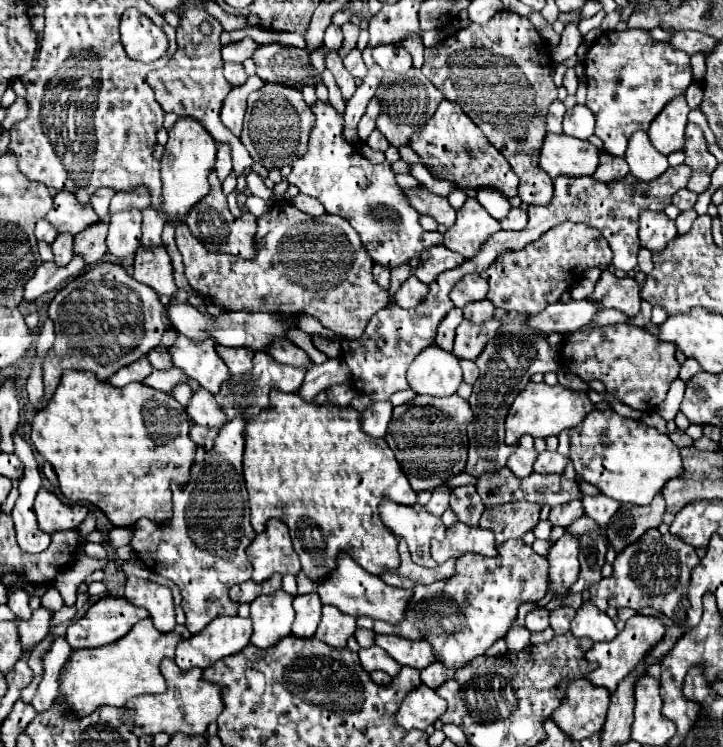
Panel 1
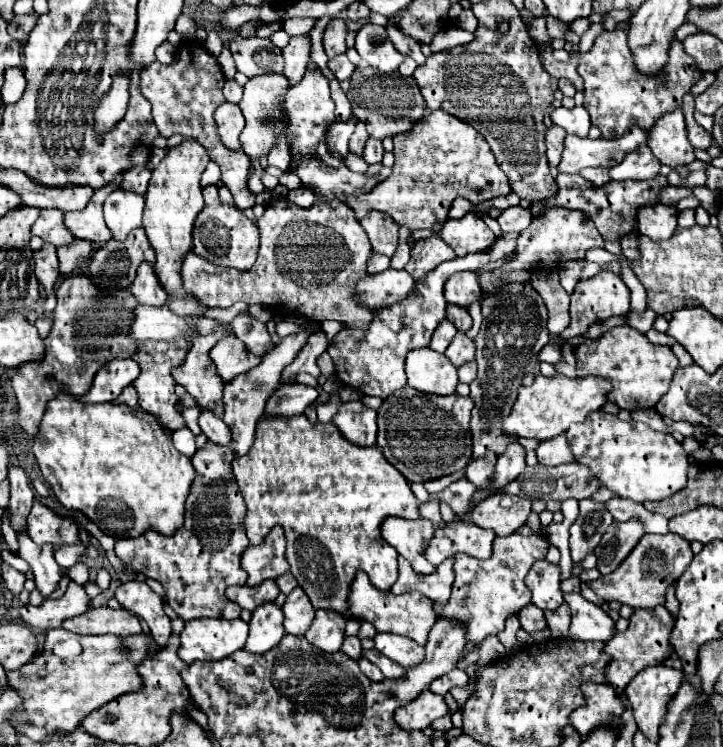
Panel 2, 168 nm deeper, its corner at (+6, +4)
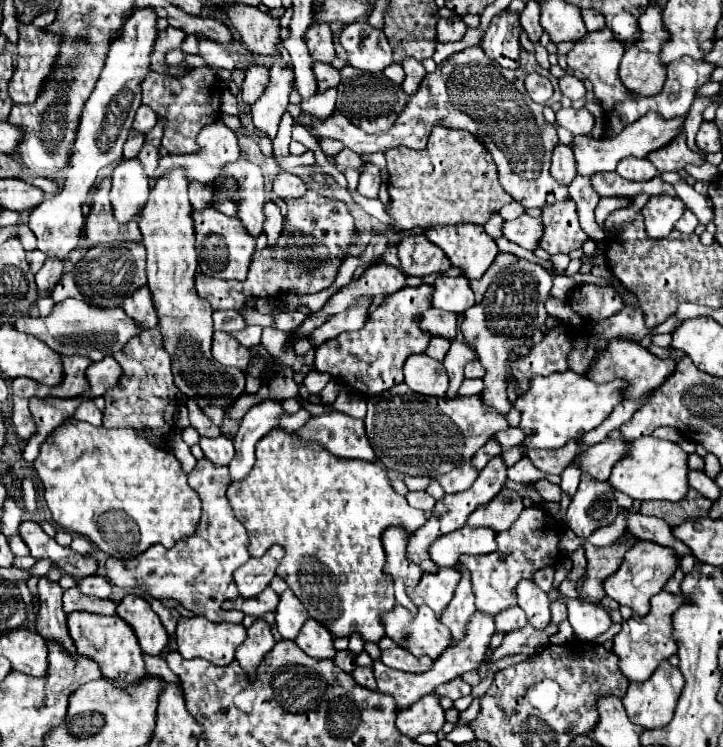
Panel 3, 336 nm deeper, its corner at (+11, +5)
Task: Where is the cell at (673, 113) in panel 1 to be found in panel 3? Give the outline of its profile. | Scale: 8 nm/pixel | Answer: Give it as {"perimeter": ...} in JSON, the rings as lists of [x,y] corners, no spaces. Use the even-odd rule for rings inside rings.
{"perimeter":[[[681,130],[681,134],[677,134],[677,138],[673,138],[673,142],[669,142],[669,146],[663,146],[661,150],[655,150],[653,154],[647,156],[655,168],[659,172],[665,172],[665,170],[681,170],[685,164],[695,164],[695,166],[701,166],[705,160],[691,152],[685,144],[685,132]]]}

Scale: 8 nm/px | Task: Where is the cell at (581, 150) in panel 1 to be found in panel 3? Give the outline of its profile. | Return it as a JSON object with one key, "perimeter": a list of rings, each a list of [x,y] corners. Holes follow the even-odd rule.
{"perimeter":[[[647,112],[645,116],[641,116],[637,122],[629,124],[619,136],[613,136],[613,138],[593,138],[593,136],[583,136],[581,140],[575,140],[571,142],[571,150],[573,150],[573,156],[575,156],[575,164],[577,164],[577,172],[583,174],[583,176],[593,176],[593,174],[599,174],[599,172],[607,172],[607,170],[615,170],[615,166],[619,164],[621,158],[627,158],[627,156],[635,156],[635,158],[645,158],[649,152],[669,144],[679,128],[683,126],[683,118],[671,118],[671,120],[665,120],[661,118],[659,114],[653,114],[653,112]]]}

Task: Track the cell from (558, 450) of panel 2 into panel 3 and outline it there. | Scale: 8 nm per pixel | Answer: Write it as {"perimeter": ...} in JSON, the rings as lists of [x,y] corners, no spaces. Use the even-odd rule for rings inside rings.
{"perimeter":[[[569,442],[569,446],[561,446],[561,450],[527,450],[527,458],[545,474],[561,474],[577,456],[577,442]]]}

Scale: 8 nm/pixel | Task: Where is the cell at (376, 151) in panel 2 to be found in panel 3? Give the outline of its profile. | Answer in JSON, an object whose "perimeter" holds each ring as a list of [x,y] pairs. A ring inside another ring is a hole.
{"perimeter":[[[371,162],[363,164],[357,190],[359,190],[363,196],[367,196],[367,198],[375,198],[377,192],[379,192],[379,186],[381,186],[379,166],[375,166],[375,164],[371,164]]]}

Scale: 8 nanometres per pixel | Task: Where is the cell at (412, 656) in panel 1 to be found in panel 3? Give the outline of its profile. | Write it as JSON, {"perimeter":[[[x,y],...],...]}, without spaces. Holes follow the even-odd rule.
{"perimeter":[[[381,638],[379,642],[379,648],[381,648],[381,662],[389,668],[395,668],[395,670],[403,670],[403,672],[425,672],[431,668],[431,658],[425,658],[421,656],[415,658],[413,654],[409,654],[405,648],[397,646],[391,638]]]}

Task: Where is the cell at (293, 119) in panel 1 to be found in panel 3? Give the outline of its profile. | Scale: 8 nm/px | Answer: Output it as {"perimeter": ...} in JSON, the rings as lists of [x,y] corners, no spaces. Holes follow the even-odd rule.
{"perimeter":[[[251,64],[245,72],[245,80],[243,80],[243,86],[241,86],[243,102],[247,106],[251,106],[263,94],[267,84],[269,84],[269,68],[259,66],[259,64]]]}

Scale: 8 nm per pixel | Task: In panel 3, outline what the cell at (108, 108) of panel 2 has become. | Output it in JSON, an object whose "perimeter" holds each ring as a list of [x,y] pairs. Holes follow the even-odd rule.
{"perimeter":[[[137,8],[127,20],[121,34],[113,40],[111,50],[105,60],[105,70],[101,72],[97,86],[89,100],[85,102],[77,142],[73,146],[73,156],[67,170],[67,180],[61,192],[45,198],[29,214],[29,228],[37,236],[37,248],[47,256],[65,260],[67,254],[77,248],[83,230],[81,204],[89,202],[89,190],[95,186],[97,174],[103,166],[117,164],[121,160],[123,144],[131,134],[131,124],[137,108],[141,106],[141,82],[149,72],[149,60],[153,52],[153,42],[157,40],[157,12],[153,8]]]}

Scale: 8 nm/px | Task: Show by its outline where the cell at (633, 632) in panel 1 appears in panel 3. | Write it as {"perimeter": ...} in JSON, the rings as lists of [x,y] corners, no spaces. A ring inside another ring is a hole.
{"perimeter":[[[661,591],[650,599],[650,611],[645,616],[633,614],[623,622],[621,632],[613,638],[613,652],[619,656],[619,670],[625,672],[625,678],[633,682],[645,682],[655,668],[665,662],[669,656],[677,654],[677,644],[673,642],[672,614],[685,602],[683,594],[671,594]]]}

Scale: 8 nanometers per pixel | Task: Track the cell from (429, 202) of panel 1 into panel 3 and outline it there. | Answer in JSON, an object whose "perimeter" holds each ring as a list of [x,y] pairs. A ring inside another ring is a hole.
{"perimeter":[[[435,126],[427,148],[389,148],[385,158],[389,172],[389,202],[385,204],[385,212],[391,216],[395,230],[457,222],[483,224],[491,210],[501,210],[501,206],[513,200],[497,180],[497,168],[489,150],[465,130]]]}

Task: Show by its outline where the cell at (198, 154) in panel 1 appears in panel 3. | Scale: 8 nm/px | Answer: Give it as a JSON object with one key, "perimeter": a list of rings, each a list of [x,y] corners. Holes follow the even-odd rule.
{"perimeter":[[[171,168],[165,178],[159,178],[155,186],[151,188],[149,200],[139,216],[139,228],[143,234],[143,246],[147,248],[147,286],[153,294],[153,304],[159,316],[159,330],[163,334],[163,346],[171,356],[171,368],[175,376],[177,388],[185,396],[231,396],[237,398],[245,392],[245,372],[237,368],[225,368],[211,356],[211,336],[213,336],[213,308],[209,302],[205,302],[193,284],[193,276],[197,272],[197,254],[195,254],[195,230],[193,230],[193,206],[187,196],[187,186],[185,182],[185,168]]]}

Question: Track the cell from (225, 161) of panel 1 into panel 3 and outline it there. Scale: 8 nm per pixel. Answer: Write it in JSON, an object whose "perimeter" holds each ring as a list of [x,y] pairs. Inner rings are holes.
{"perimeter":[[[191,182],[189,184],[189,198],[191,198],[191,204],[193,208],[201,210],[201,208],[207,208],[211,202],[213,202],[213,192],[215,192],[215,186],[199,186],[199,182]]]}

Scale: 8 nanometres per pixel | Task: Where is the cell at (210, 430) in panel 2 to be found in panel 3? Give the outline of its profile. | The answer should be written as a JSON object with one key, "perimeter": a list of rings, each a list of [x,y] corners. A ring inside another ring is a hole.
{"perimeter":[[[217,436],[217,438],[201,438],[199,446],[203,454],[213,462],[213,464],[229,464],[235,456],[233,442],[227,436]]]}

